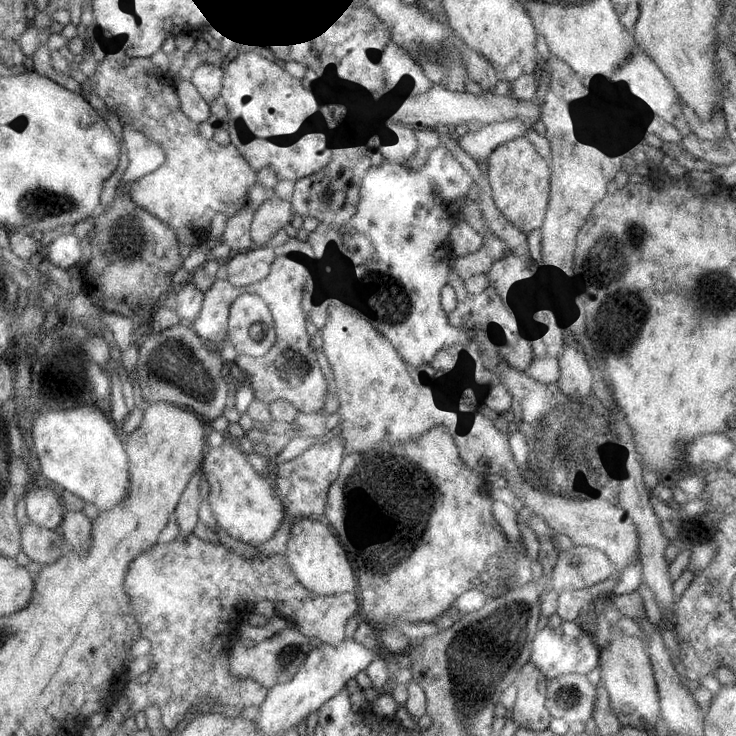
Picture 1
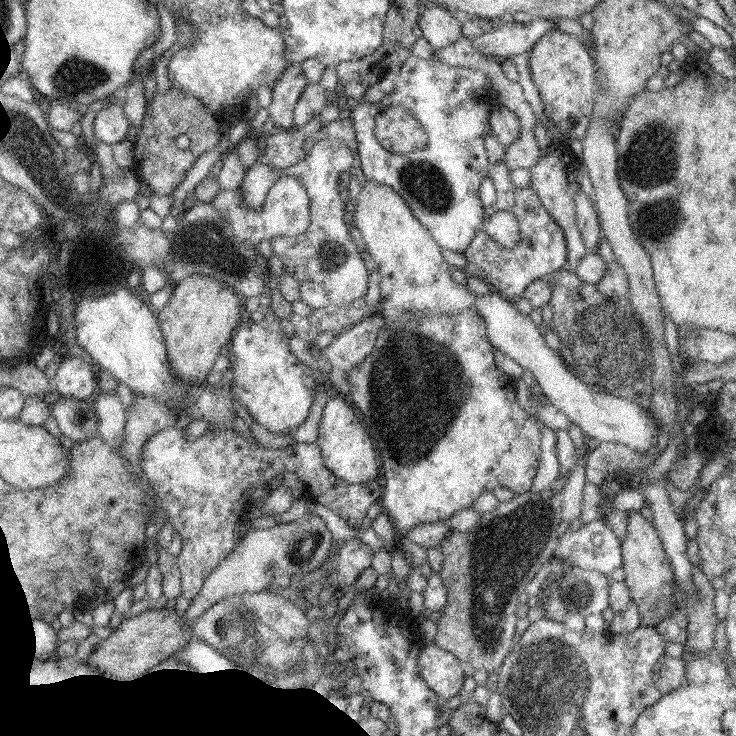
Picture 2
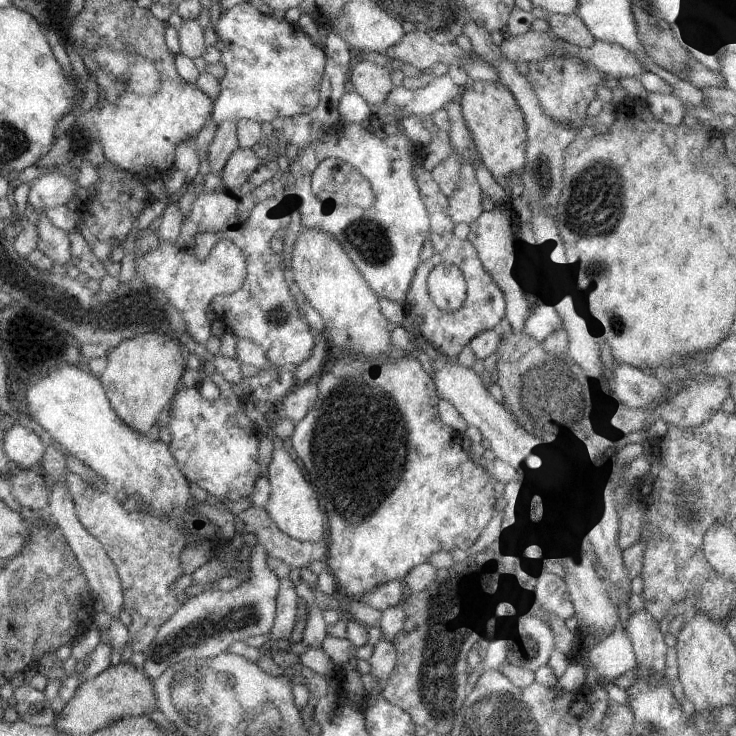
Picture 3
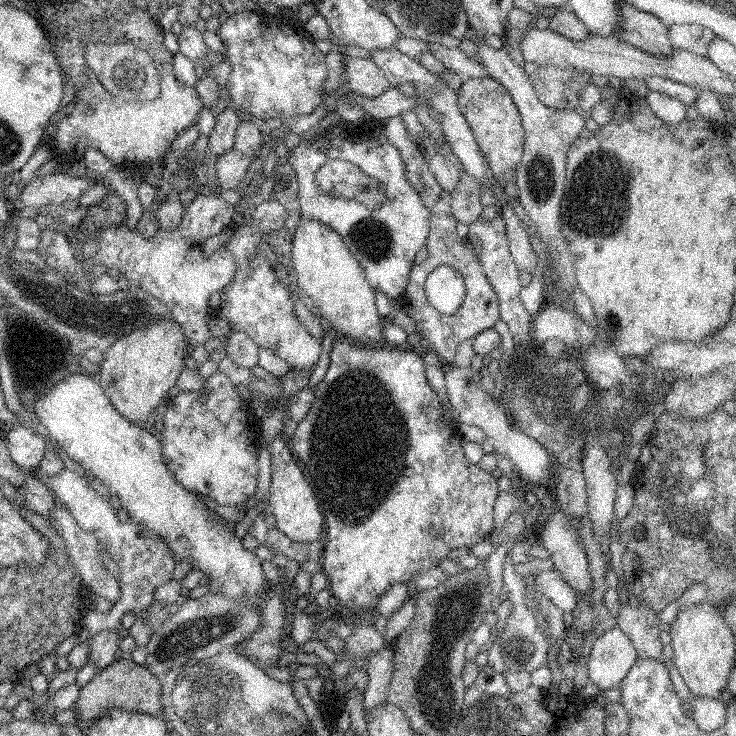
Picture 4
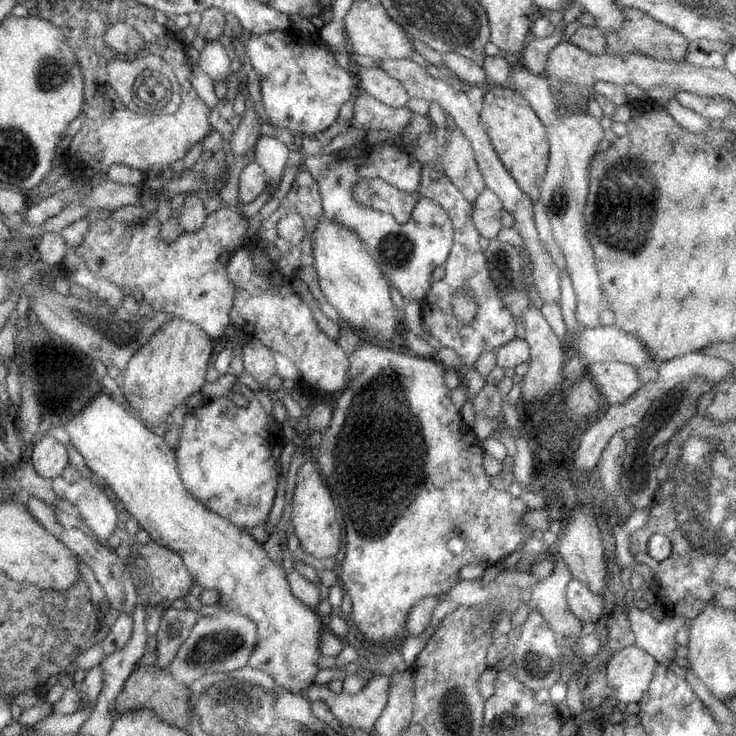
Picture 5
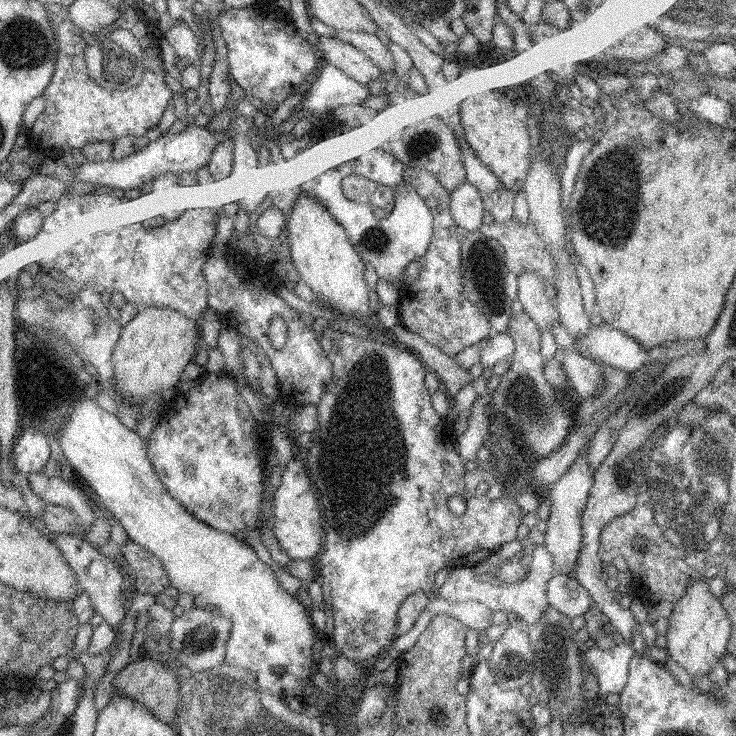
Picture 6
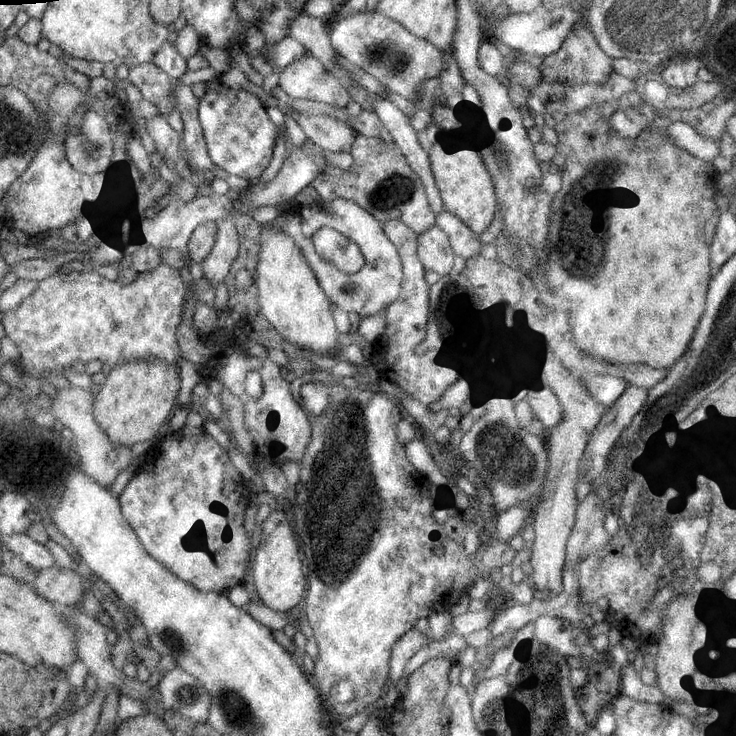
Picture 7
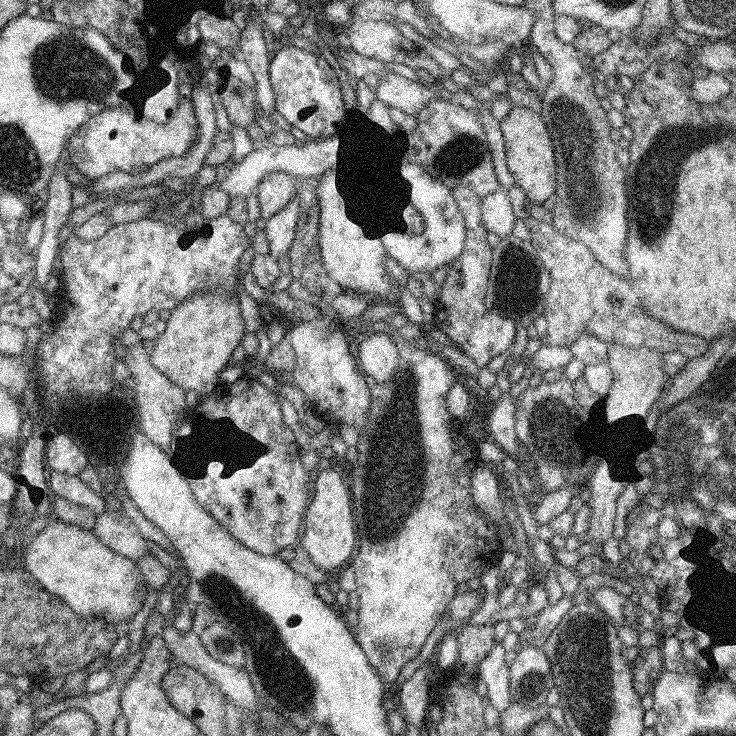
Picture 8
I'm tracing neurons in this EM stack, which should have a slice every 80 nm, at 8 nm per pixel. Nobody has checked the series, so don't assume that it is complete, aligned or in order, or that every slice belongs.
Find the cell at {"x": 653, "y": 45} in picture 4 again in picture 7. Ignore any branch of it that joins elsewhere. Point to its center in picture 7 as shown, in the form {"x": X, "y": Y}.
{"x": 579, "y": 61}

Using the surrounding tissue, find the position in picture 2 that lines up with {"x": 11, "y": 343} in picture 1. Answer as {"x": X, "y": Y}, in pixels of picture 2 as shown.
{"x": 51, "y": 214}

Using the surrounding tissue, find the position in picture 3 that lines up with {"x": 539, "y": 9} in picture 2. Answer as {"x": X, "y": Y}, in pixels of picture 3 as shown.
{"x": 474, "y": 62}

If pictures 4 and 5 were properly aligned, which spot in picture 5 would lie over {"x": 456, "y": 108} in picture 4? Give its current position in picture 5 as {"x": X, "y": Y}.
{"x": 479, "y": 122}

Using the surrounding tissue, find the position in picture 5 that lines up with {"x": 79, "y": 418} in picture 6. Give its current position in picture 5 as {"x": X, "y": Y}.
{"x": 98, "y": 422}

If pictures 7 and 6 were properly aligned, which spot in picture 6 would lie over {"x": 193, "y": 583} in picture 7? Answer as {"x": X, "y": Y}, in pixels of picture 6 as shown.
{"x": 209, "y": 529}

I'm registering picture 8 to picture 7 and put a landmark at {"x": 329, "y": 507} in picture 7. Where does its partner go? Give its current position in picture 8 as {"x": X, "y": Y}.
{"x": 383, "y": 466}

